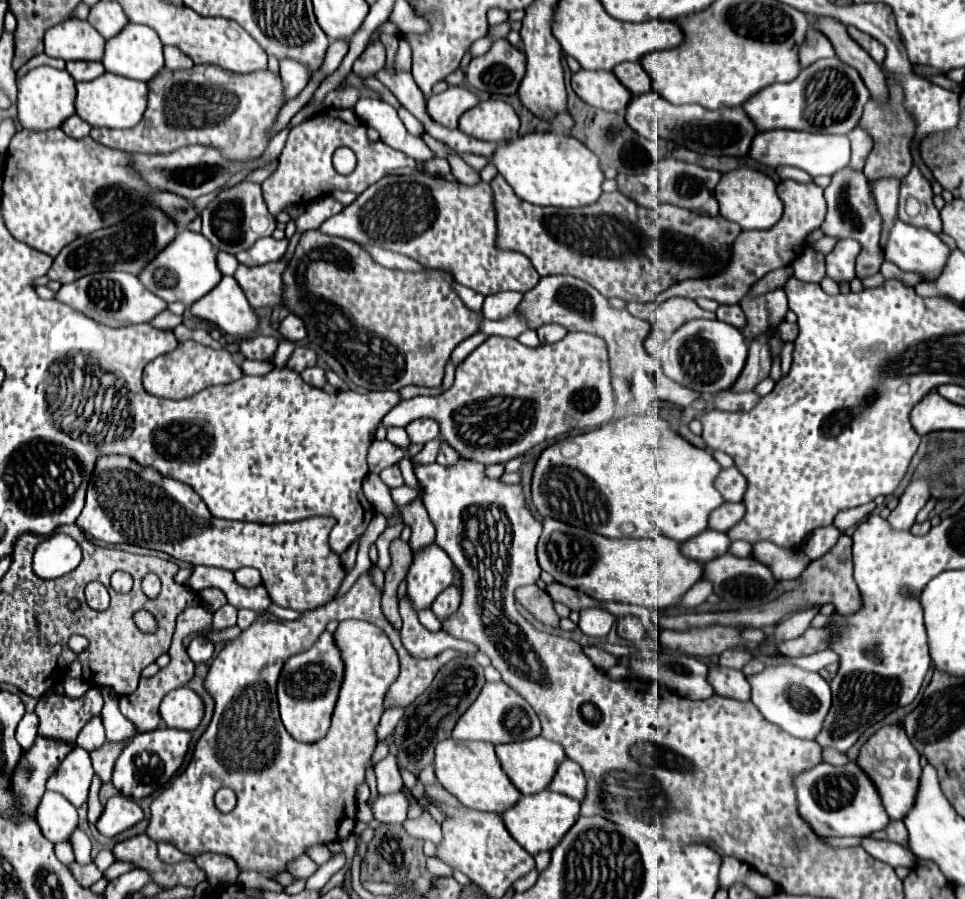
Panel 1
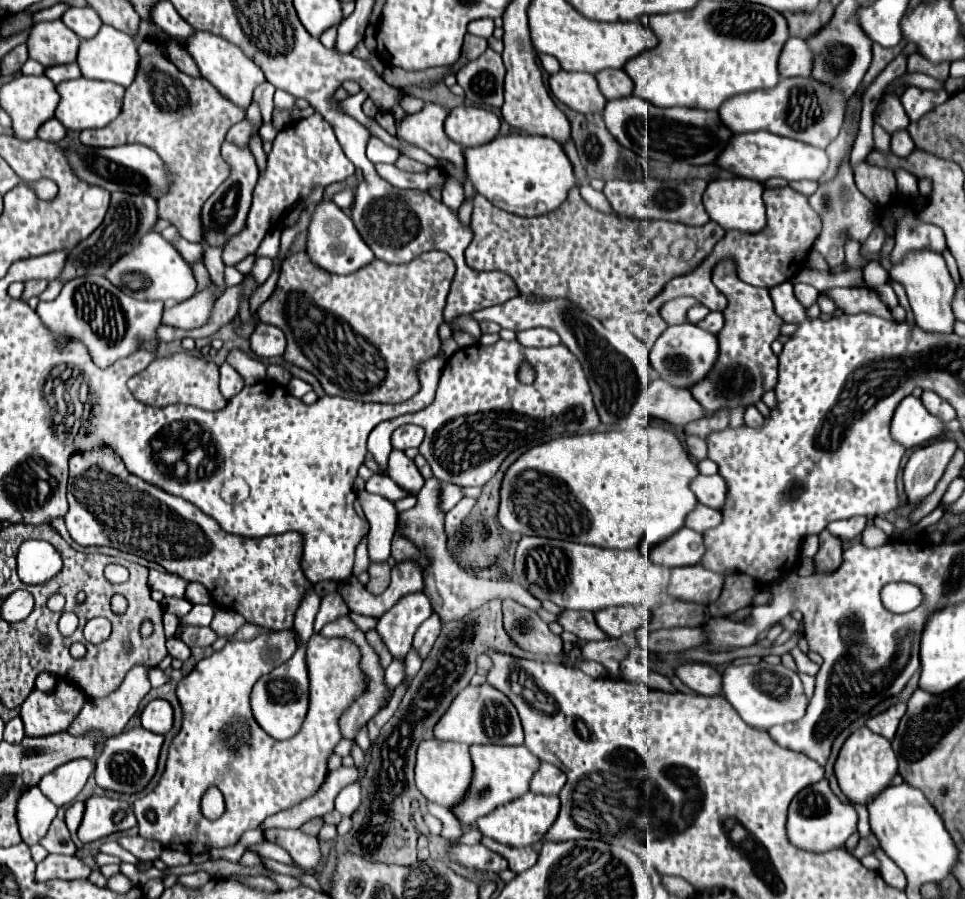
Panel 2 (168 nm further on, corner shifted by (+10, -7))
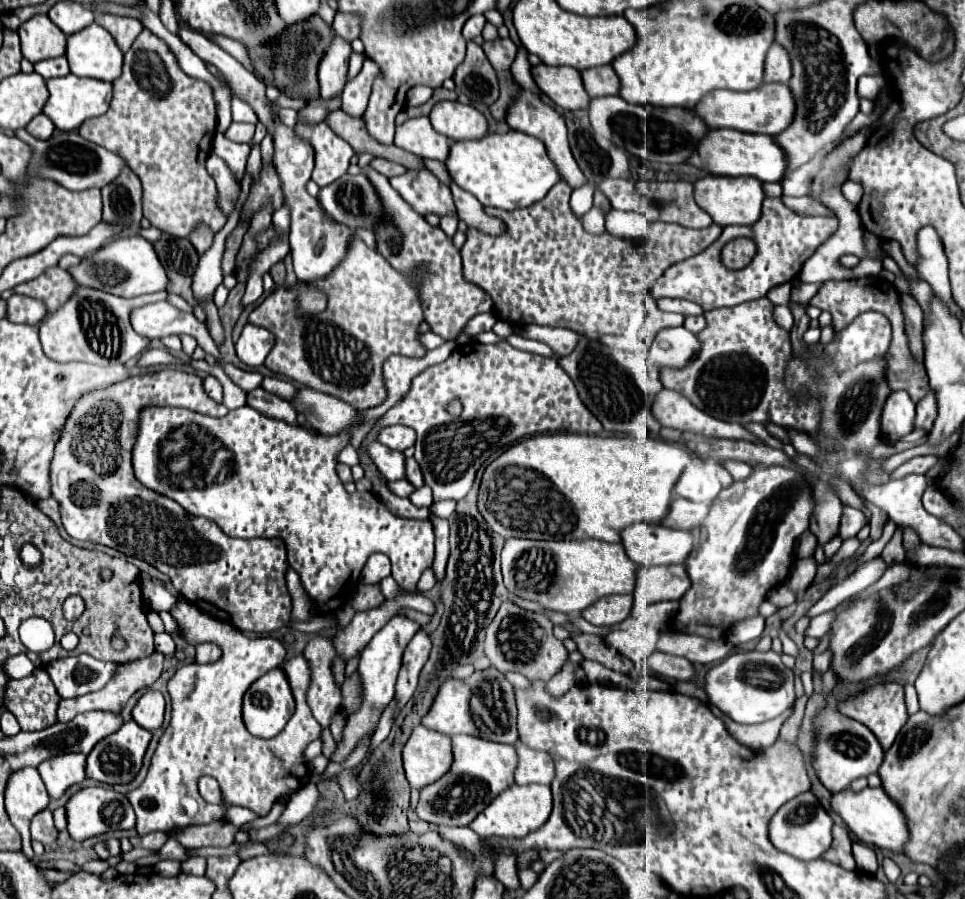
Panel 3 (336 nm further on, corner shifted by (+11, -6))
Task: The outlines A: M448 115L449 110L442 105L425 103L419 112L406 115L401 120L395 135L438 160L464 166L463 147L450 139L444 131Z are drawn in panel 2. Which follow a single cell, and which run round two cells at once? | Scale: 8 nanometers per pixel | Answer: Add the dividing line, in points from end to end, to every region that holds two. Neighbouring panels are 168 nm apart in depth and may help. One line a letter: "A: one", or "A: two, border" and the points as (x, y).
A: one

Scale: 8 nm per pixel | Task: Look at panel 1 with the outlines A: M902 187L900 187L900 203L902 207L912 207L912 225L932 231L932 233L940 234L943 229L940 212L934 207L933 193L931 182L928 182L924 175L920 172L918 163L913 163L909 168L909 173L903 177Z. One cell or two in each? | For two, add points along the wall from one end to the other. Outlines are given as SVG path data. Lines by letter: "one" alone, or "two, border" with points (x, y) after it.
A: one

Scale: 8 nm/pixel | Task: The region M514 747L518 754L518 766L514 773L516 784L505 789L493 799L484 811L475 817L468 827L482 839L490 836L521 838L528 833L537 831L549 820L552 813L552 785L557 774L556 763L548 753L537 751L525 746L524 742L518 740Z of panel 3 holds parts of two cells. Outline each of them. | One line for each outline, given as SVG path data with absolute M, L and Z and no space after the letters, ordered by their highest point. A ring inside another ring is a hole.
M520 740L514 744L514 747L518 754L518 766L514 773L516 785L552 785L557 774L554 758L548 753L525 746Z
M512 785L493 799L468 827L482 839L490 836L521 838L537 831L549 820L552 813L552 789L547 785Z

